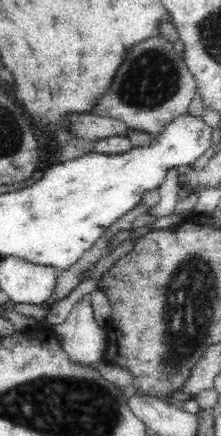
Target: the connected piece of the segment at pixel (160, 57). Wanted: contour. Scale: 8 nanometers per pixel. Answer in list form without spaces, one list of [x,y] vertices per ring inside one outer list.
[[[157,36],[143,39],[130,48],[105,91],[98,95],[91,112],[118,119],[128,130],[140,130],[157,137],[188,109],[196,97],[196,83],[177,44]]]

